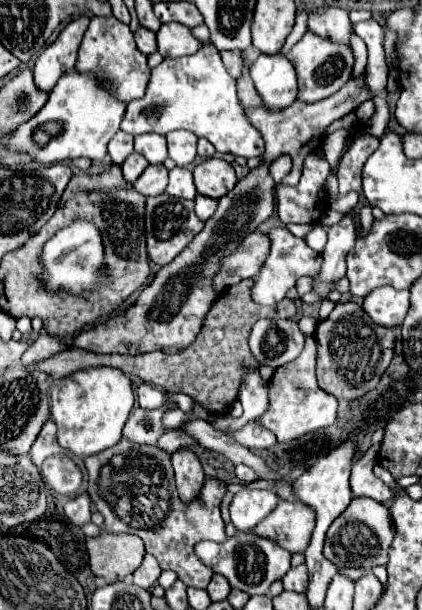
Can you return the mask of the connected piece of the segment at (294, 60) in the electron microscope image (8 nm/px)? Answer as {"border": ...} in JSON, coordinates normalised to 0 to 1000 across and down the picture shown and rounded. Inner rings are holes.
{"border":[[[739,51],[720,54],[720,61],[687,80],[678,97],[697,107],[706,123],[706,162],[725,169],[749,169],[791,156],[834,126],[834,107],[839,107],[834,84],[815,74],[796,74],[777,64],[763,64]]]}

